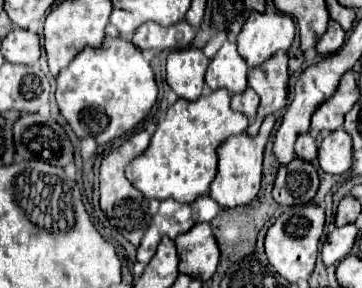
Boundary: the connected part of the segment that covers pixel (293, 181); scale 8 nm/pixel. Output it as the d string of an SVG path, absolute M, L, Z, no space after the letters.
M294 158L292 162L280 166L274 182L274 200L282 206L304 206L310 204L318 192L318 172L316 168L302 160Z

